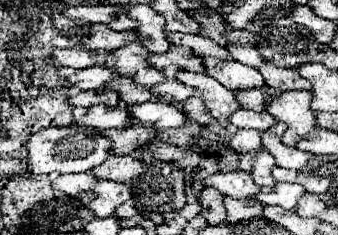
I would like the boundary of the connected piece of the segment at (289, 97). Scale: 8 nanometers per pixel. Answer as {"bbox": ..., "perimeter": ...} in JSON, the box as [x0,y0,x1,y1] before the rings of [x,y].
{"bbox":[265,92,315,146],"perimeter":[[[281,92],[279,96],[267,100],[265,112],[269,112],[275,120],[287,124],[281,142],[285,146],[295,146],[299,138],[305,138],[315,128],[315,112],[309,108],[311,94],[309,92]]]}

